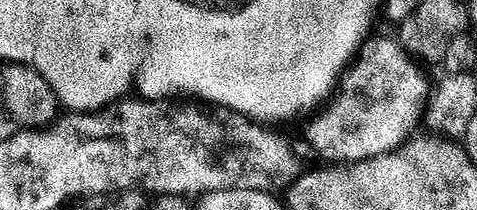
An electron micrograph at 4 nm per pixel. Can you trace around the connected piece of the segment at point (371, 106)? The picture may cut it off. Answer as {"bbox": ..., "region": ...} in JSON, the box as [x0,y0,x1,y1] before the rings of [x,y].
{"bbox":[309,36,431,163],"region":[[[370,36],[357,52],[355,60],[339,83],[332,101],[321,111],[321,117],[314,116],[309,125],[309,141],[315,152],[326,157],[329,163],[350,163],[369,160],[400,147],[409,140],[412,130],[422,124],[425,103],[431,92],[431,81],[425,78],[414,58],[410,57],[401,42],[389,37]]]}

